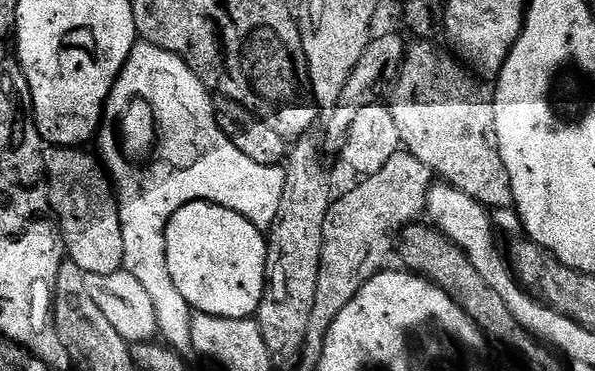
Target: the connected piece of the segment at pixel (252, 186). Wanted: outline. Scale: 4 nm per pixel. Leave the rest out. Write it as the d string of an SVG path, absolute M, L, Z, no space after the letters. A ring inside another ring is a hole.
M138 42L136 46L131 50L131 54L127 58L127 62L123 66L120 76L113 84L113 89L109 95L107 101L107 108L110 113L120 114L125 111L126 106L133 100L145 100L151 106L151 110L155 116L155 122L157 123L157 139L155 141L155 151L152 153L150 162L146 168L136 168L130 157L123 151L120 143L113 144L109 148L109 152L100 153L99 159L106 172L109 173L110 180L113 181L114 189L117 193L117 205L119 206L119 222L123 226L123 268L124 271L131 274L131 278L135 278L135 282L139 282L139 286L143 286L143 290L147 294L149 299L149 305L153 307L153 316L157 320L157 330L160 339L164 341L166 345L176 345L177 340L177 320L182 322L188 321L191 316L191 309L189 304L183 298L183 294L179 294L179 290L175 290L175 282L171 282L171 270L167 270L167 254L165 253L165 228L169 224L169 219L173 217L183 206L188 204L194 204L200 200L206 200L208 204L221 204L227 210L235 210L235 214L239 214L243 218L247 218L247 222L251 222L257 228L262 230L269 229L275 222L275 214L279 214L279 202L283 198L283 182L285 181L284 171L277 166L263 166L259 162L251 162L251 158L247 158L247 154L241 153L234 144L228 140L223 134L223 130L217 124L217 114L215 111L215 100L212 96L210 89L206 88L205 83L196 76L193 71L187 66L187 62L183 62L183 58L179 58L174 52L168 52L163 50L159 46L154 44L147 44L144 42Z

